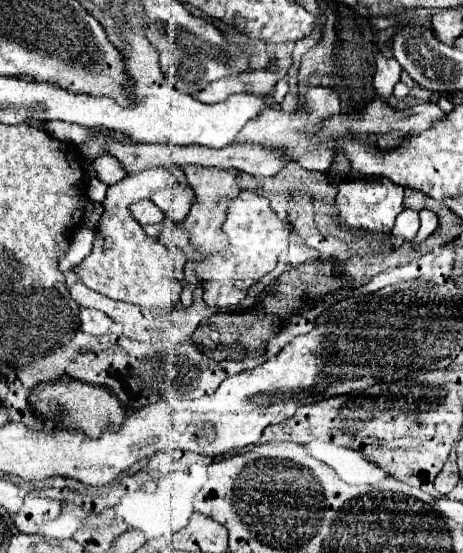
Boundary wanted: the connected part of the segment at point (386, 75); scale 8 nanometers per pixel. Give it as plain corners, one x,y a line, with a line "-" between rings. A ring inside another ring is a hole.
377,55
377,73
373,77
373,87
383,103
387,103
389,97
393,95
393,87
397,85
399,77
401,77
399,63
395,59
385,59

